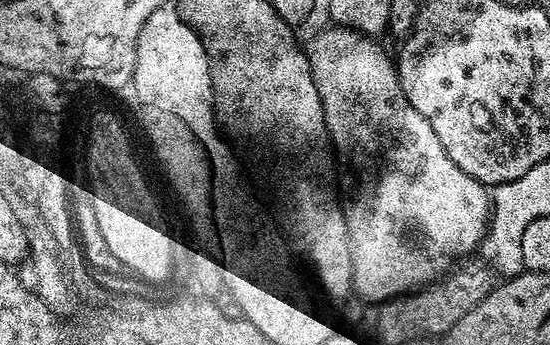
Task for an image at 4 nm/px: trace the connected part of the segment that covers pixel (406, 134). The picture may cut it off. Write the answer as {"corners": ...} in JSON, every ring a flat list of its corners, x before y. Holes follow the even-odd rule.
{"corners":[[330,26,324,32,319,32,315,36,315,41,309,47,309,59,311,62,311,73,313,82,317,86,317,94,321,98,323,107,323,117,327,123,327,135,329,137,330,147,334,155,343,164,352,164,353,167,359,168,355,172,355,185,351,188,351,193,345,196,342,201,343,217,349,230,349,250,351,251,351,287,354,295,362,297,367,302,382,302,392,300,394,296,401,296,405,292,414,292,428,284,435,283,436,280,447,275,460,263,462,256,467,256,471,251,478,249,482,245,489,227,491,219,491,196,488,189,481,182,469,178,449,154,445,154,445,146,441,146,441,141,437,139,437,134,433,134,433,126,413,110,409,98,401,90,397,64,394,59,387,57,385,49,379,45,372,37,363,35,362,32,352,32,350,28,341,28],[383,160,383,172,375,176,375,171,379,168,379,163]]}

